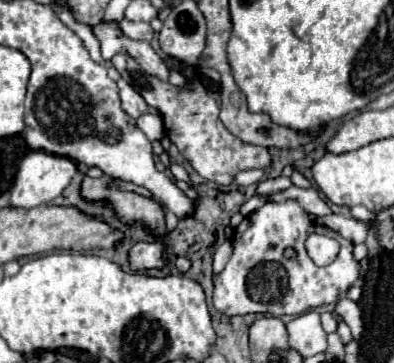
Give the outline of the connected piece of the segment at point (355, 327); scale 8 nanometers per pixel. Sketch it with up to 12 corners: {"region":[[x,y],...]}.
{"region":[[341,298],[335,304],[337,316],[345,320],[357,340],[363,332],[359,306]]}

